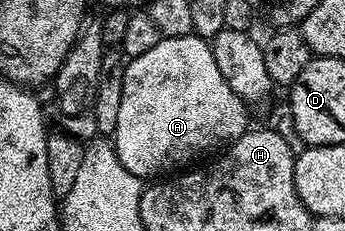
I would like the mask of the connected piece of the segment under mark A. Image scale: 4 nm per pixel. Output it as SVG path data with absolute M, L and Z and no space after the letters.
M194 33L185 37L160 38L159 43L149 49L149 53L134 56L124 66L121 109L117 113L113 136L115 152L121 165L125 165L129 173L136 175L140 181L147 181L167 173L162 171L167 171L170 167L182 168L187 165L182 163L187 163L222 143L234 144L235 140L249 130L247 111L248 104L237 93L233 93L233 89L229 89L229 81L221 77L221 69L217 69L217 61L213 61L208 40Z

